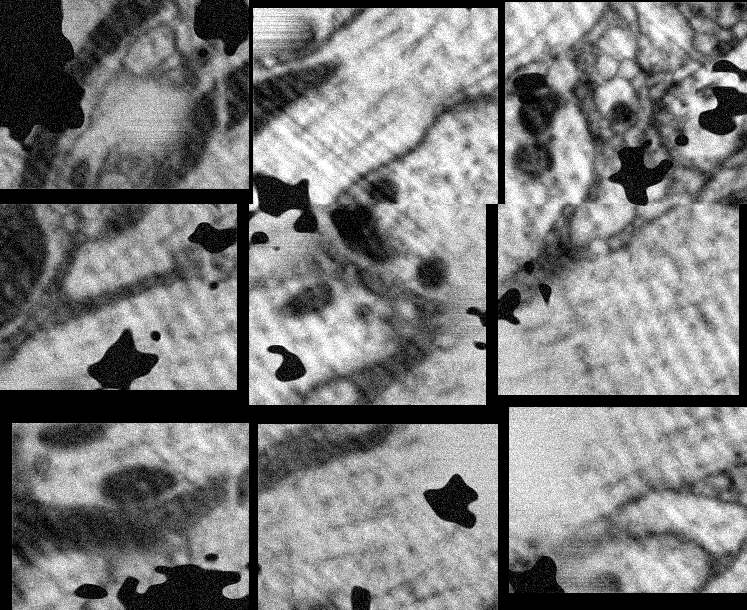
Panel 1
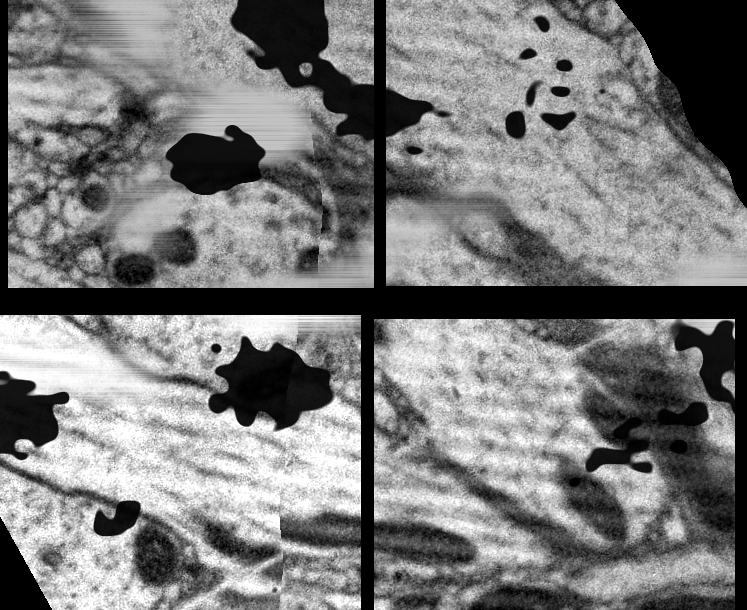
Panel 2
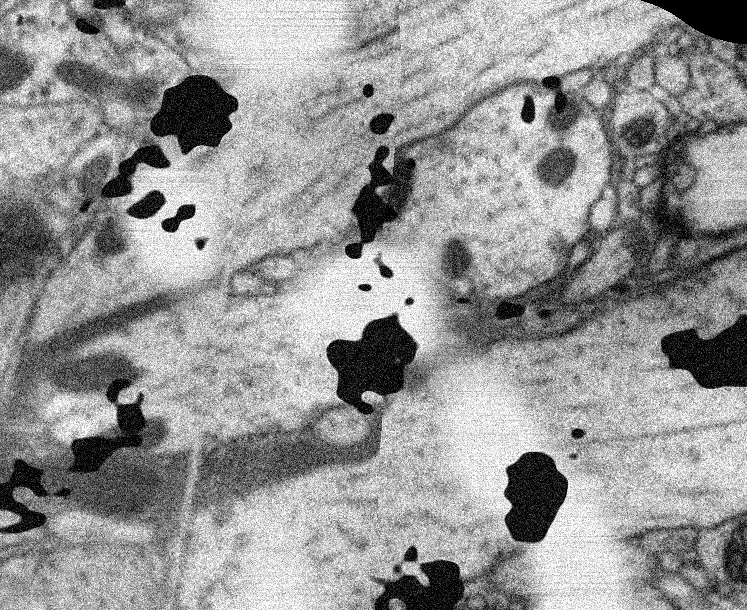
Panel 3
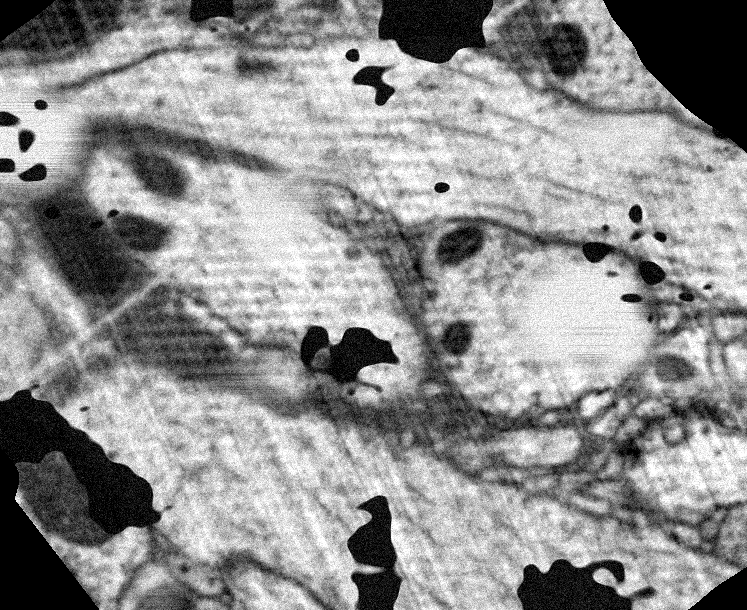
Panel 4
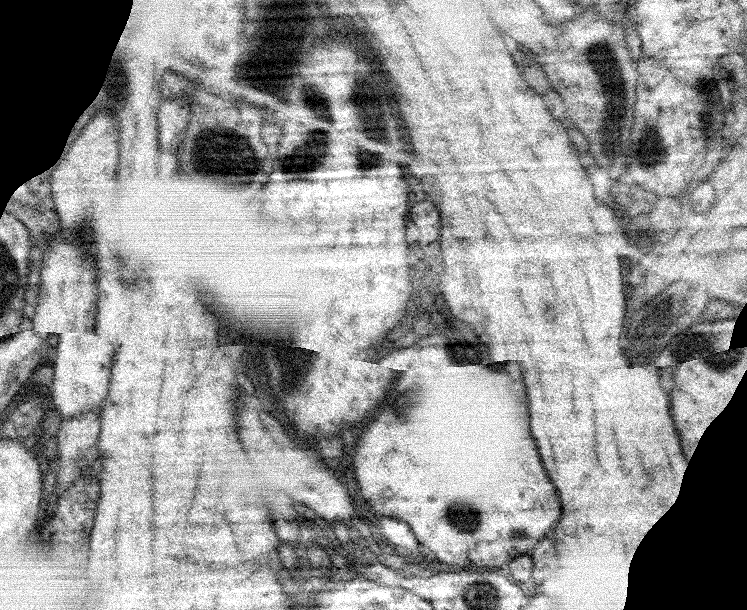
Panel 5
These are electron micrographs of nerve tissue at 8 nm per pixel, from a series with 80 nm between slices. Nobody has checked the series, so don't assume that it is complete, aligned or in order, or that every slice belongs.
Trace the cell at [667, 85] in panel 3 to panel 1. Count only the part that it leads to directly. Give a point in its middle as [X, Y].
[621, 43]

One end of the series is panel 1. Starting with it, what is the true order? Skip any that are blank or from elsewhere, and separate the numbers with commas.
1, 2, 3, 4, 5

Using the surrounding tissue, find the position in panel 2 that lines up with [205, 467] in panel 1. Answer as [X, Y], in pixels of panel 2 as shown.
[576, 382]

